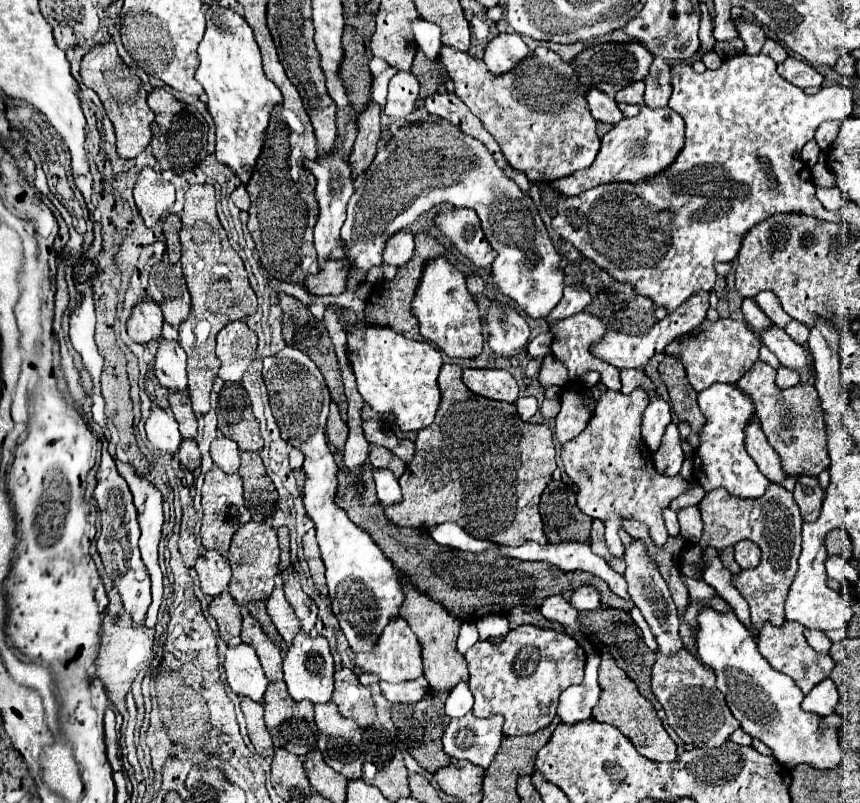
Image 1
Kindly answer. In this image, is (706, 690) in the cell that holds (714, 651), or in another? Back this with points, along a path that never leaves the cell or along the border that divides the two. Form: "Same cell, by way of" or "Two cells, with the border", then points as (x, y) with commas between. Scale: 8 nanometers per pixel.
Two cells, with the border (699, 659), (715, 673), (717, 688), (724, 693), (727, 706), (731, 709), (733, 716), (740, 722), (740, 727)

